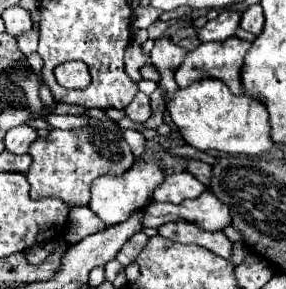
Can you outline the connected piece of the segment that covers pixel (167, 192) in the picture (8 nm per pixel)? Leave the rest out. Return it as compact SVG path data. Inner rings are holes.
M173 173L169 175L163 185L159 185L153 193L153 201L169 201L169 203L181 203L185 199L197 199L201 193L207 191L207 185L203 185L195 175Z

